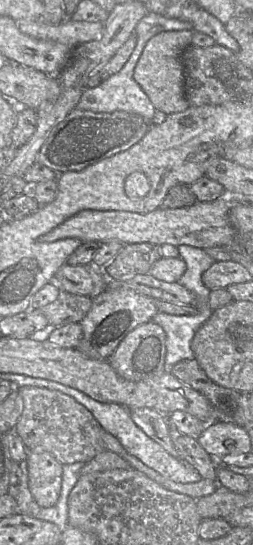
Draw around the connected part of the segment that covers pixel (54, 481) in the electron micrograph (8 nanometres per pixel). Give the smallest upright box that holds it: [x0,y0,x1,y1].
[28,451,63,508]

